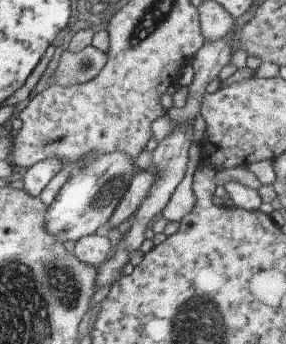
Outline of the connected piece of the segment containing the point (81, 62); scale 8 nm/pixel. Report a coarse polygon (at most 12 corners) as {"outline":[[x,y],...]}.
{"outline":[[88,45],[62,51],[55,70],[57,86],[93,79],[107,55]]}

